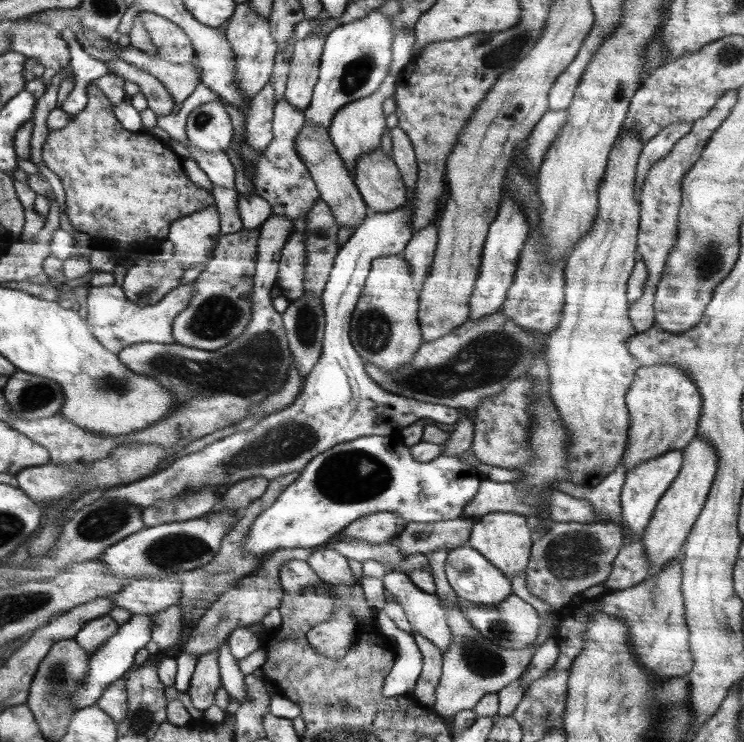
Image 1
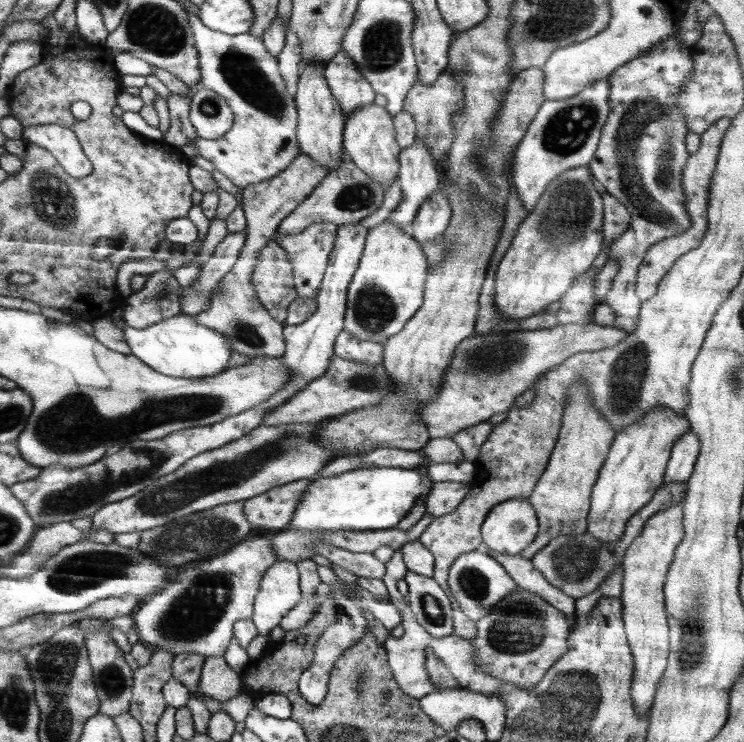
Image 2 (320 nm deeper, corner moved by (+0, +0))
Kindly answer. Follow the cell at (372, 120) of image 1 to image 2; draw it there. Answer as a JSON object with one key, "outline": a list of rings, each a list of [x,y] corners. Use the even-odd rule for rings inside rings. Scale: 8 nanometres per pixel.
{"outline":[[[341,48],[325,64],[323,75],[346,118],[359,109],[359,106],[374,103],[374,89],[358,72],[356,63],[344,49]]]}

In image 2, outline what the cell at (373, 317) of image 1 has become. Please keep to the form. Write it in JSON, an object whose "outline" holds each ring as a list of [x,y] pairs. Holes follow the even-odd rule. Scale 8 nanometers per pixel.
{"outline":[[[382,222],[367,232],[364,250],[348,286],[344,331],[357,339],[379,343],[398,334],[423,303],[424,281],[429,272],[421,244],[392,222]]]}

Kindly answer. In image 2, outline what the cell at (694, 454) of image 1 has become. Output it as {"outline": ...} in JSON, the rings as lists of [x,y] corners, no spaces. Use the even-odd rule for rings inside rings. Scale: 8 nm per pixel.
{"outline":[[[685,494],[678,504],[653,514],[626,549],[621,560],[623,579],[621,584],[622,616],[625,634],[634,657],[631,682],[632,702],[636,714],[647,714],[654,704],[658,686],[667,667],[669,656],[669,627],[665,611],[663,586],[676,547],[684,538],[683,504]]]}

